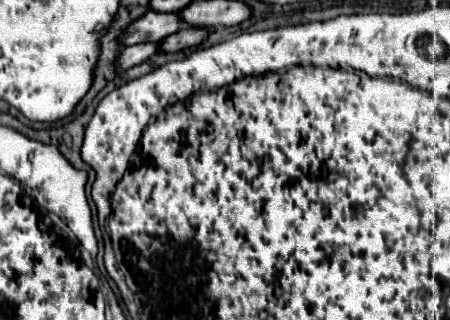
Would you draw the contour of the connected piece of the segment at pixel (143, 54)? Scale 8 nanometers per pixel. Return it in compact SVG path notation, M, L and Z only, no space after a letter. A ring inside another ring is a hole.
M144 42L144 44L134 44L122 50L120 58L118 58L118 70L128 70L144 60L148 60L150 56L160 52L160 44L158 42Z

